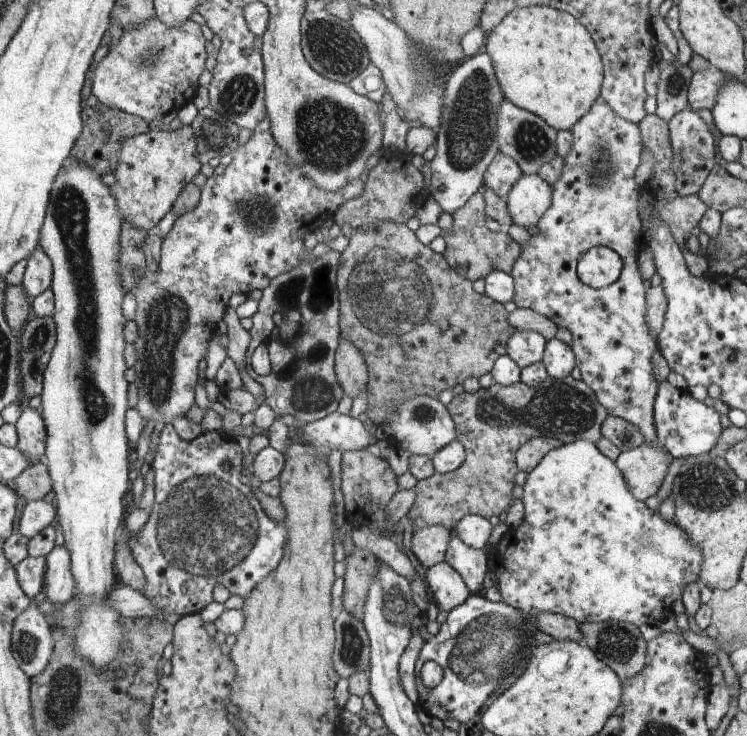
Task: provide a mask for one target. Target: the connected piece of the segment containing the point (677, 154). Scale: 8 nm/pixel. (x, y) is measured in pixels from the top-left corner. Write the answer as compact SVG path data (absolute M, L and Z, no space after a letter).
M690 108L677 112L669 121L669 136L672 146L672 169L674 170L675 190L680 196L697 194L706 178L716 166L716 149L712 131L702 117Z

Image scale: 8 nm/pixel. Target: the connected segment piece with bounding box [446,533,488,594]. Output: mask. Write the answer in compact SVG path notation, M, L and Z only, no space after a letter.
M454 533L452 536L446 561L462 576L462 580L472 594L480 592L482 582L484 582L484 568L488 570L485 548L472 548L463 539L456 537Z

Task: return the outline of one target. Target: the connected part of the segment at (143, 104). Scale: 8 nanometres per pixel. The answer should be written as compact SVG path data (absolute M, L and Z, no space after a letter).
M158 17L152 18L152 22L144 22L144 26L130 26L123 29L120 41L110 53L108 53L94 68L92 76L91 94L98 98L100 104L121 110L126 114L140 116L148 124L162 120L171 110L178 111L193 98L199 86L200 74L206 66L206 48L204 48L204 34L200 32L200 26L188 19L182 26L169 27Z

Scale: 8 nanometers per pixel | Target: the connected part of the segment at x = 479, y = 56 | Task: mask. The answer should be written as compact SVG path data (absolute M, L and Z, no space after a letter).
M486 50L472 55L450 70L444 90L443 120L436 137L436 155L430 161L432 196L448 214L462 209L485 181L487 170L499 150L499 123L496 114L506 96Z

